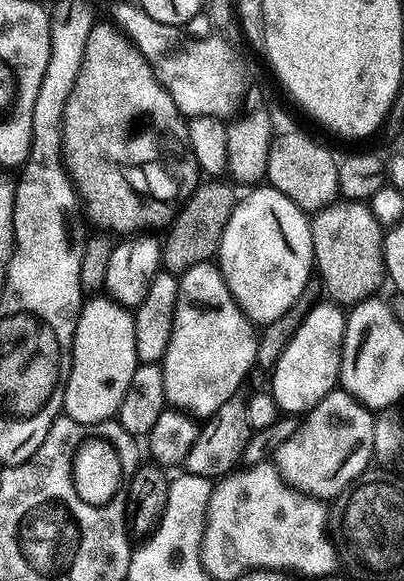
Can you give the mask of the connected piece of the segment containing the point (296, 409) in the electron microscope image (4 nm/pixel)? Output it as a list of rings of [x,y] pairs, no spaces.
[[[318,301],[291,336],[287,348],[283,348],[271,372],[271,393],[282,415],[304,416],[323,400],[323,396],[327,396],[327,392],[338,389],[346,317],[346,311],[336,302]]]

